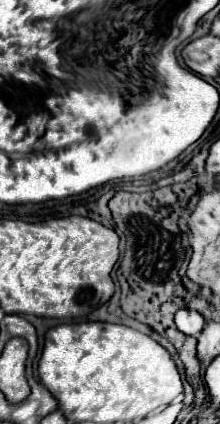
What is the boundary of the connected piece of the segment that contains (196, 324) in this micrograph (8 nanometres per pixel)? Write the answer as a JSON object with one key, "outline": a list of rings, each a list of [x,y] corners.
{"outline":[[[179,310],[175,314],[175,326],[179,332],[183,332],[185,336],[197,336],[201,330],[203,330],[203,316],[195,310]]]}

